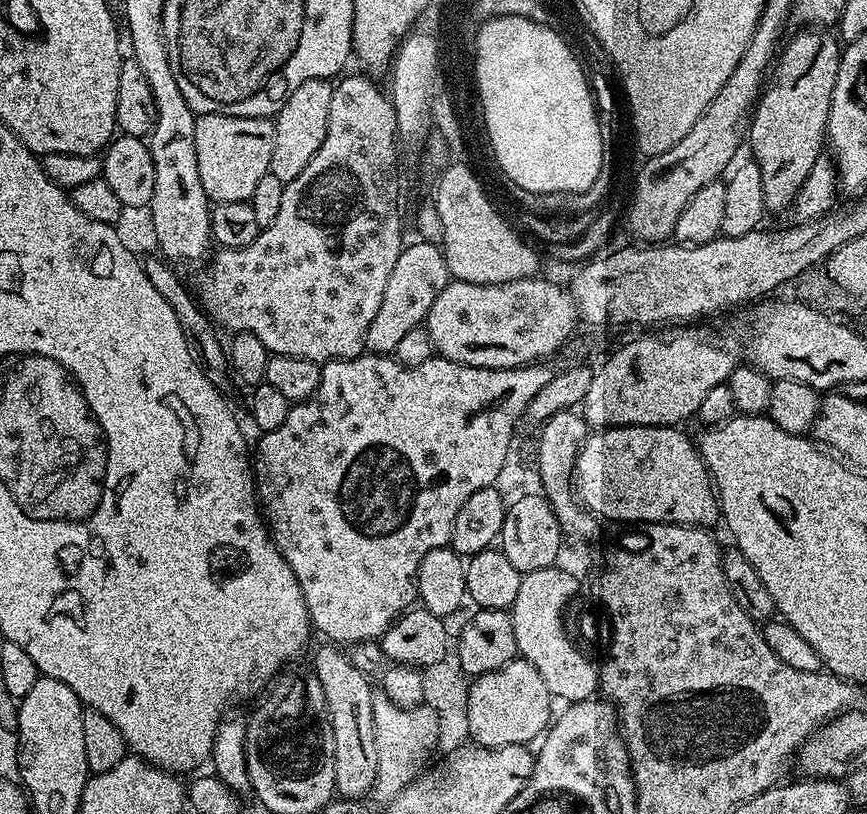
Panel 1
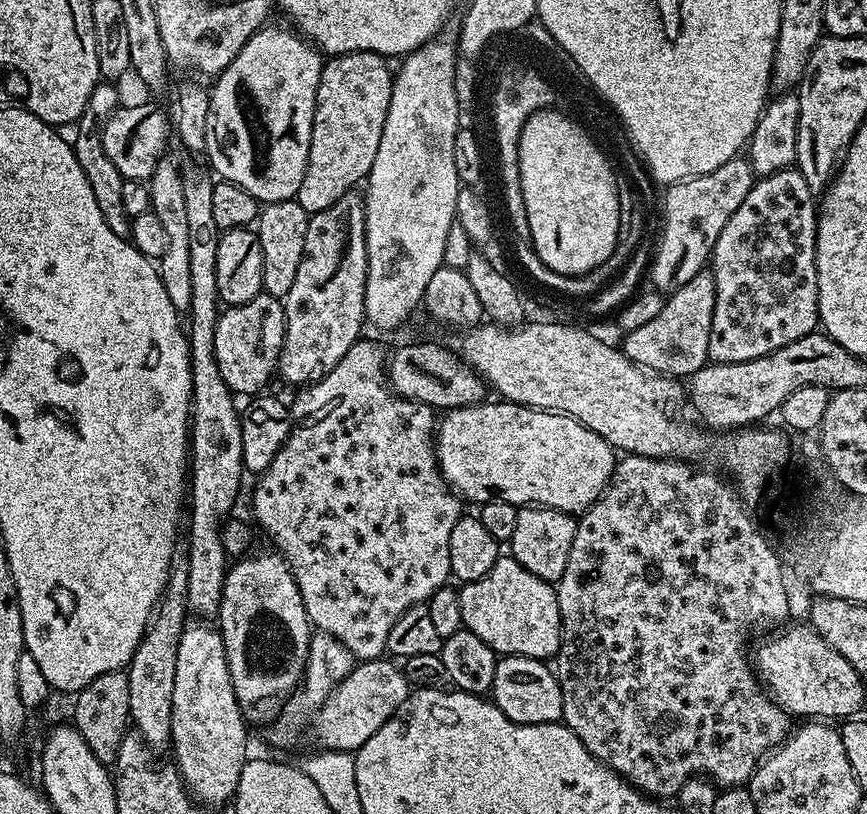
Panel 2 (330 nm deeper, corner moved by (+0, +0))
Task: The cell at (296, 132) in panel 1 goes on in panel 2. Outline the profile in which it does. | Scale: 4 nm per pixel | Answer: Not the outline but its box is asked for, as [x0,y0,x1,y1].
[294,52,394,214]

